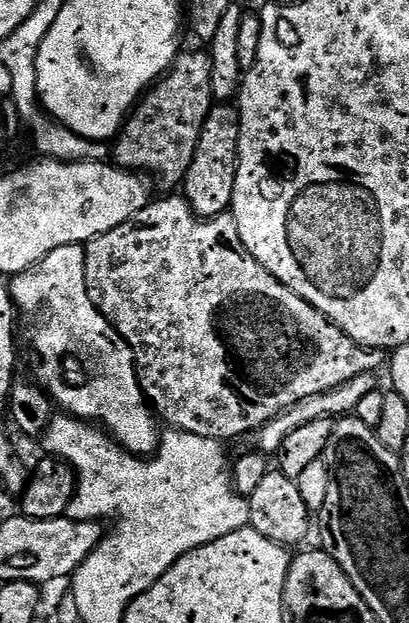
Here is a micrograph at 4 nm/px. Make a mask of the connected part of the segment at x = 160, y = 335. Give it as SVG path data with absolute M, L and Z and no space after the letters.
M182 195L167 196L164 200L152 199L140 212L133 214L131 220L87 241L85 247L87 249L85 286L89 298L93 306L97 306L104 318L119 331L121 338L127 340L127 345L135 355L135 369L147 403L158 413L162 423L172 429L192 432L220 442L235 440L246 432L258 433L259 429L266 426L273 418L277 418L284 410L292 408L305 398L313 398L315 394L325 394L358 376L378 373L377 370L382 364L384 367L385 356L382 351L362 348L360 344L353 342L353 338L345 335L329 317L321 314L321 310L317 310L309 302L305 302L305 298L289 290L289 286L273 278L273 274L269 274L265 266L261 266L261 262L257 262L257 258L253 258L253 254L247 252L247 247L239 237L235 217L230 211L223 212L220 216L200 218L191 209L191 203Z

